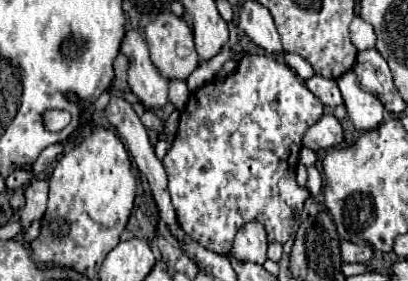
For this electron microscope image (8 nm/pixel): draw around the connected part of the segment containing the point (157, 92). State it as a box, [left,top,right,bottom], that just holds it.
[121,30,169,110]

